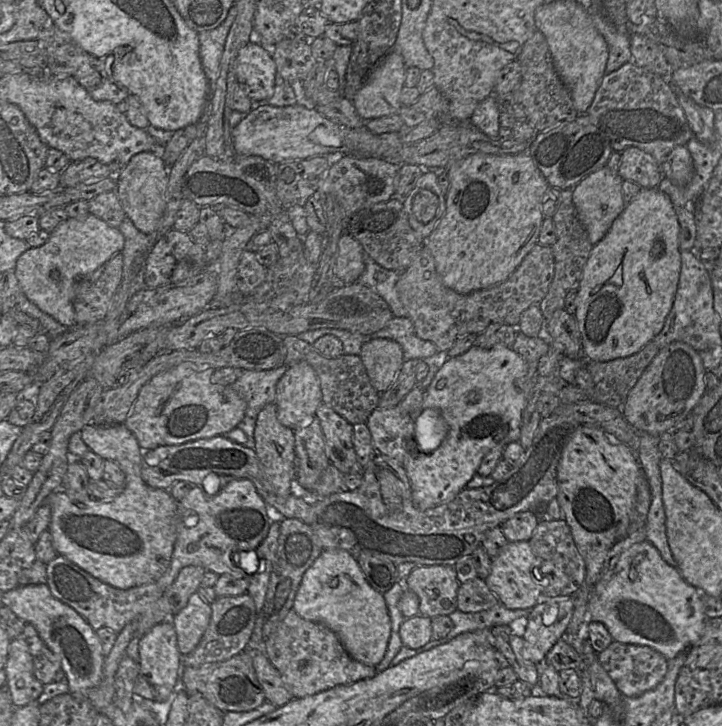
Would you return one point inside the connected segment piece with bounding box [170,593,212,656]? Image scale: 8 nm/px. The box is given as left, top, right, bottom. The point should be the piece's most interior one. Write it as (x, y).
(190, 623)

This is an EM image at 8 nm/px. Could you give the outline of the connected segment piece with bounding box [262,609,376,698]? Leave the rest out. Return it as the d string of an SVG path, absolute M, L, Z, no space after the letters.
M291 609L277 630L263 641L262 649L278 670L293 698L311 696L337 685L347 685L372 678L375 667L352 659L338 636L326 626L301 618Z

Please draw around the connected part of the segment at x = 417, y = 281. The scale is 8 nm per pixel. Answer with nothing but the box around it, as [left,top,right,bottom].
[396,239,555,352]

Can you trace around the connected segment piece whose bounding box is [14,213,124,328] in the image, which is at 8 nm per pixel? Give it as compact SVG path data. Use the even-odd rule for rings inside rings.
M88 213L82 218L67 218L50 234L46 243L39 247L30 247L17 259L14 273L23 295L41 311L53 317L60 324L70 328L76 325L74 319L73 299L76 285L83 277L91 274L114 255L121 253L124 247L124 236L119 228L111 227L105 221ZM52 270L59 271L59 279L51 277Z

